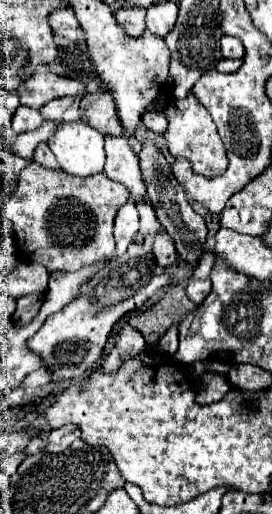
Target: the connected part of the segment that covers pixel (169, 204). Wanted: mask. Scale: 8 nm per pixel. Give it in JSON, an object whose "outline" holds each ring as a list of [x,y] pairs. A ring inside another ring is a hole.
{"outline":[[[147,140],[143,144],[143,150],[139,154],[141,158],[141,172],[143,172],[143,182],[147,184],[147,192],[149,192],[149,200],[157,212],[159,222],[165,226],[165,230],[173,236],[177,252],[181,256],[181,260],[185,260],[191,266],[197,266],[197,262],[201,260],[203,254],[203,244],[207,238],[207,226],[205,220],[195,214],[195,210],[191,208],[191,204],[187,202],[187,196],[183,192],[183,188],[179,186],[179,182],[175,182],[175,176],[171,172],[171,166],[167,164],[165,156],[161,154],[161,150]]]}

